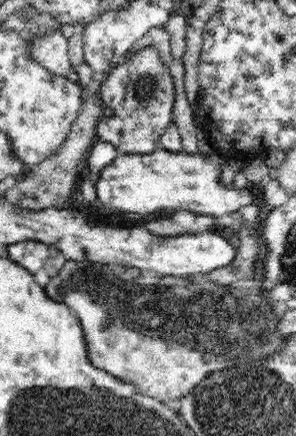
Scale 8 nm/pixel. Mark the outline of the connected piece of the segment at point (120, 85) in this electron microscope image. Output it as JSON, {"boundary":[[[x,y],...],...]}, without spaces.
{"boundary":[[[147,45],[125,62],[108,72],[109,77],[97,92],[103,98],[106,111],[97,121],[97,139],[113,144],[121,154],[148,154],[157,149],[164,131],[173,124],[174,87],[168,66],[159,60],[158,50]]]}

